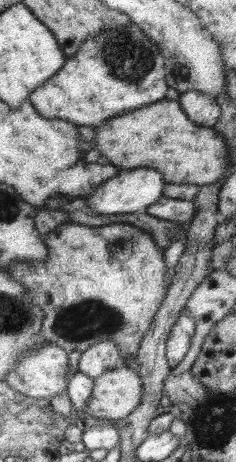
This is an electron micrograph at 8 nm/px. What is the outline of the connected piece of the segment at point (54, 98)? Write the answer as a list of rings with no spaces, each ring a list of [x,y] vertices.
[[[136,25],[106,29],[84,39],[82,47],[67,57],[60,72],[32,91],[30,102],[49,120],[94,126],[136,108],[158,103],[168,90],[167,60],[160,47]]]

